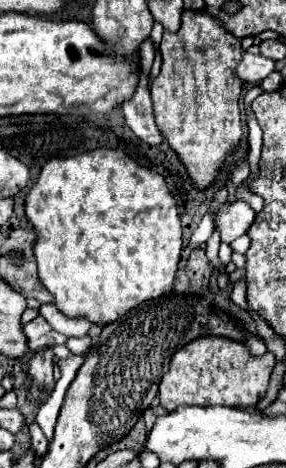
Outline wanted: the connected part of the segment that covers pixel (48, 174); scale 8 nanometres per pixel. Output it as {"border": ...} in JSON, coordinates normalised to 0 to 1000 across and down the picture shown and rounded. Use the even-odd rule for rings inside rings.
{"border":[[[336,316],[273,333],[168,342],[133,389],[105,402],[84,444],[133,496],[119,526],[133,590],[224,675],[301,679],[322,692],[364,697],[497,645],[545,641],[608,615],[636,538],[615,427],[552,368],[476,350],[427,321]]]}

